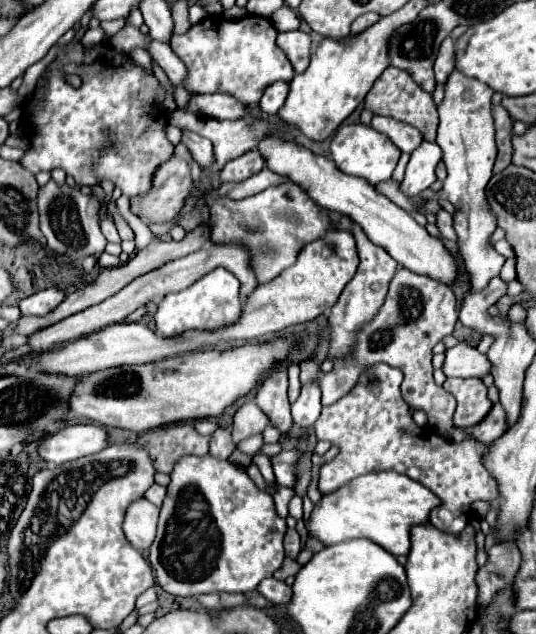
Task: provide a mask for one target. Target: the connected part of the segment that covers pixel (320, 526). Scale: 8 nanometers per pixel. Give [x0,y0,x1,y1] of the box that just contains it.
[306,471,440,555]

